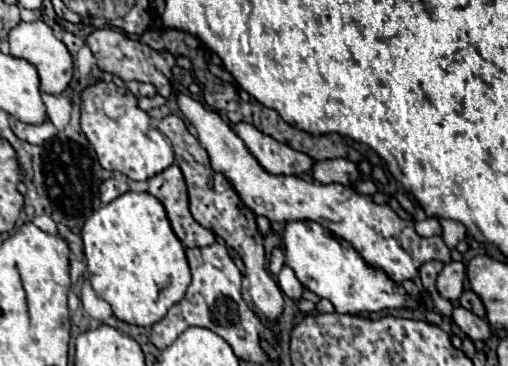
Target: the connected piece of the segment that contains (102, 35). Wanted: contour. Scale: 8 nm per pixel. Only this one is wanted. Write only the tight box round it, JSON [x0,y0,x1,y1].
[86,28,176,98]

